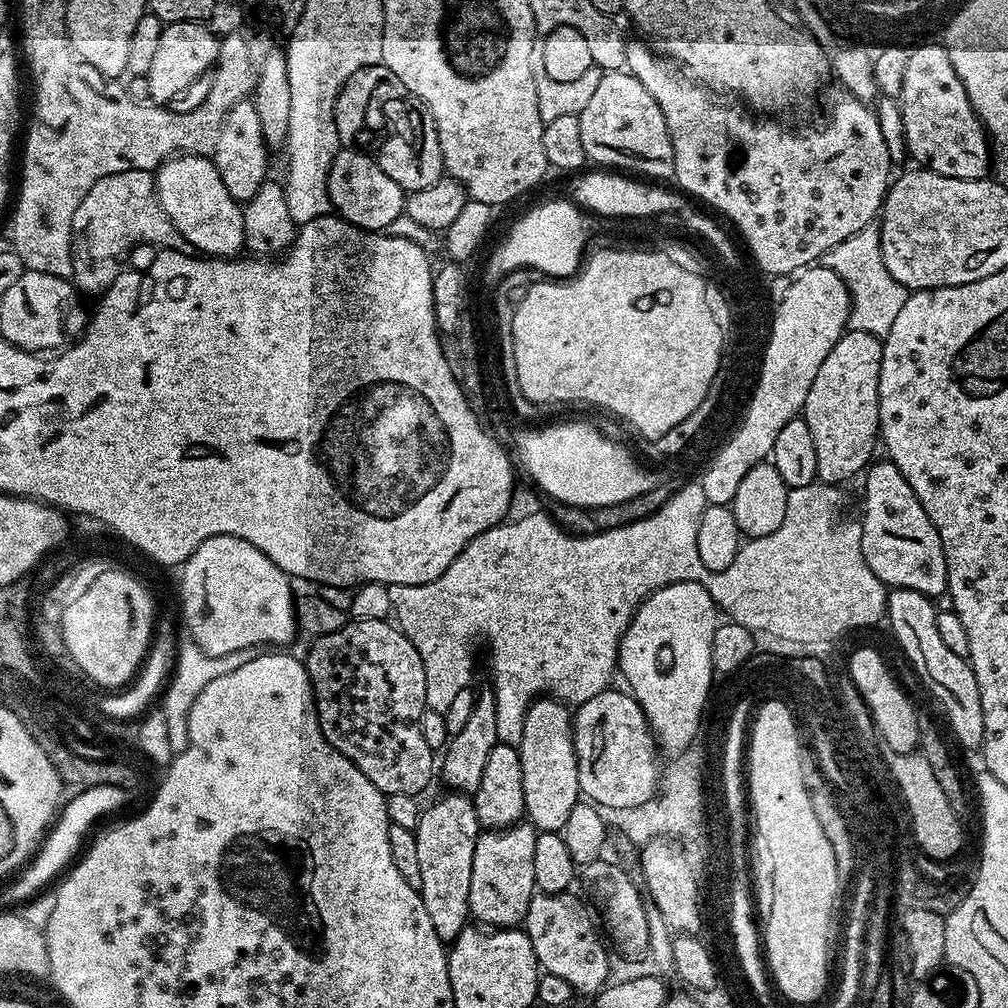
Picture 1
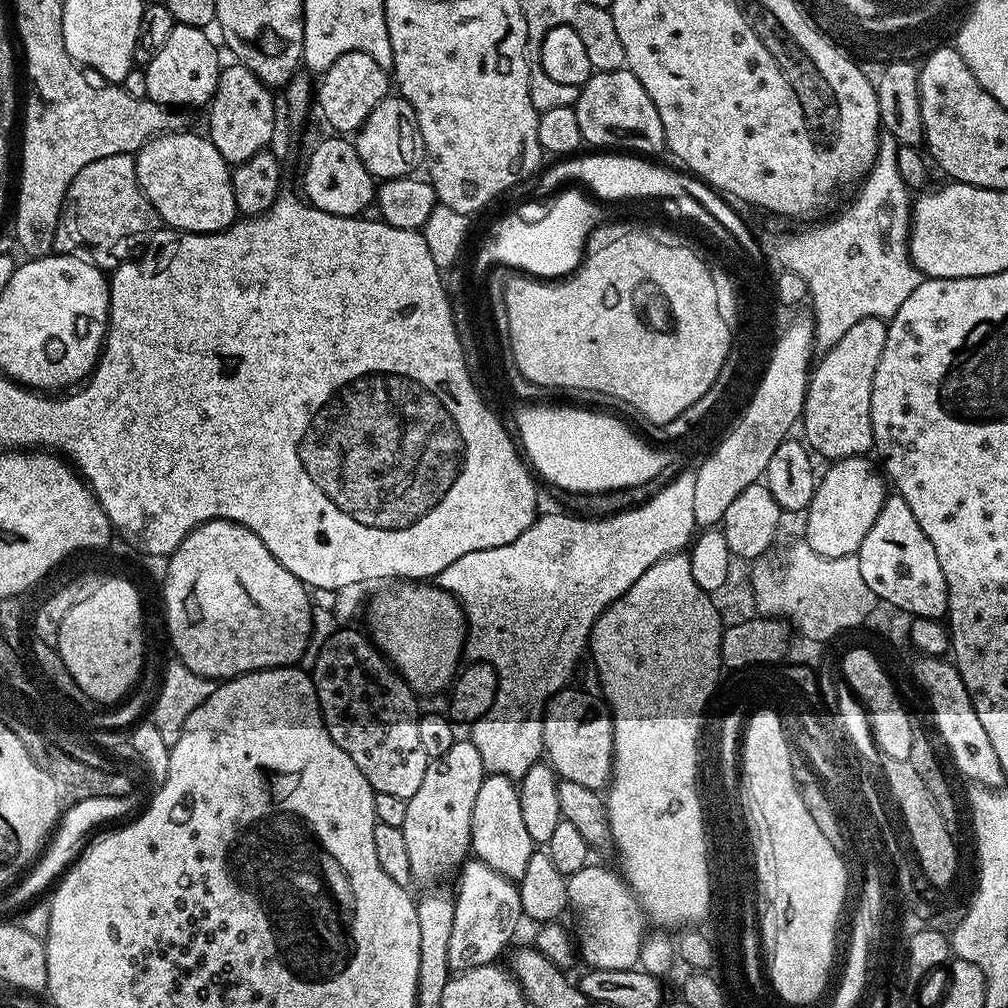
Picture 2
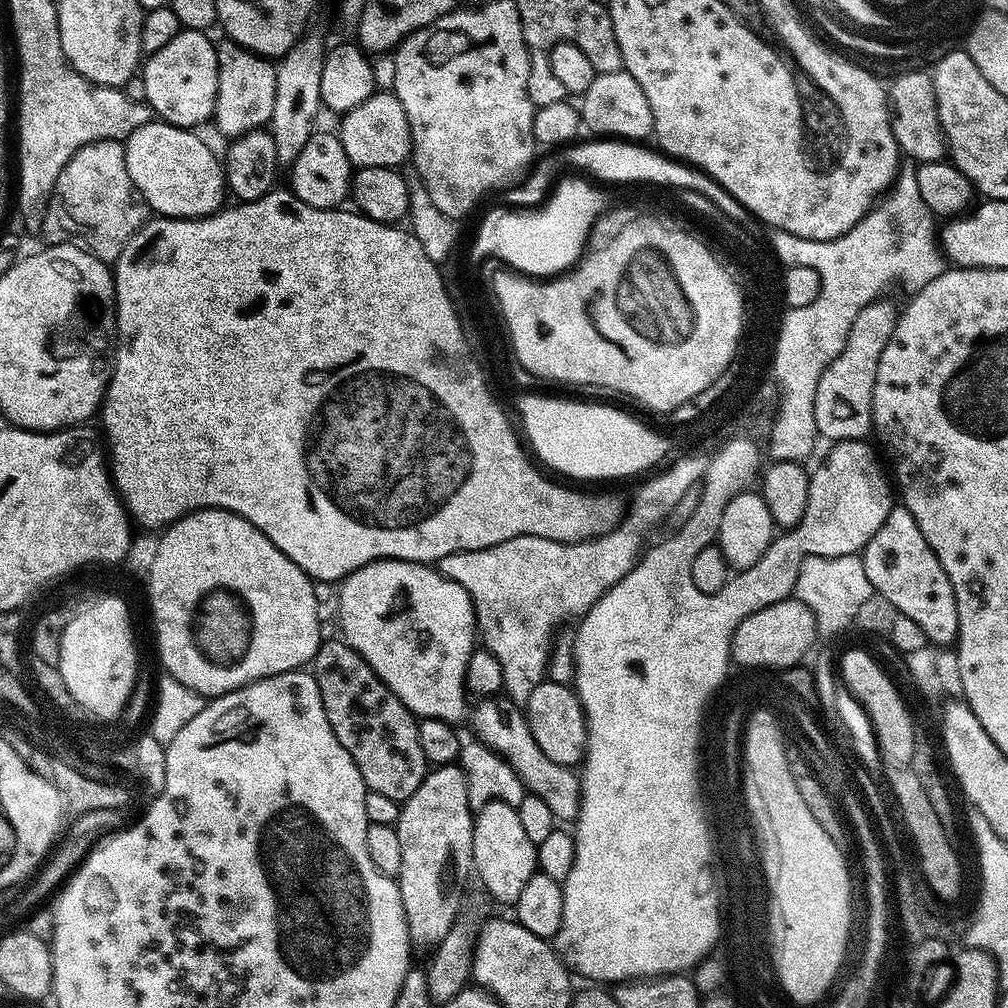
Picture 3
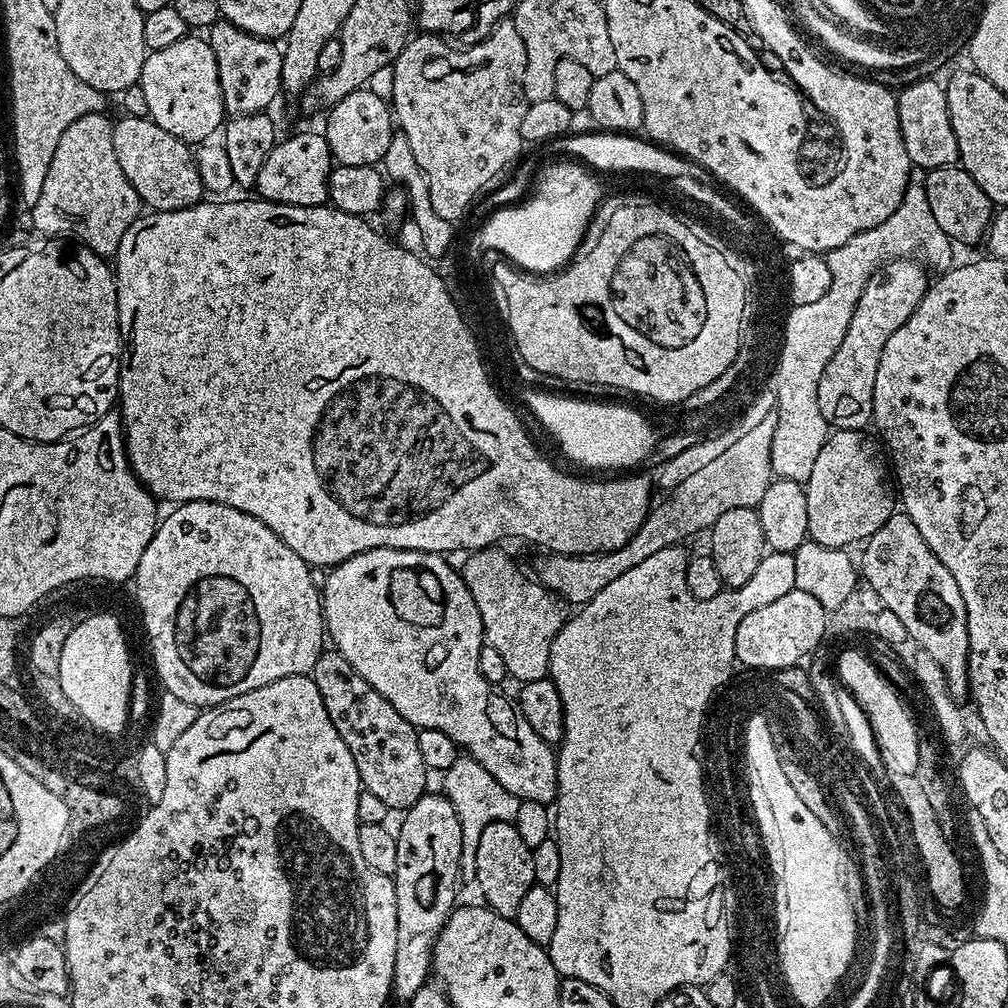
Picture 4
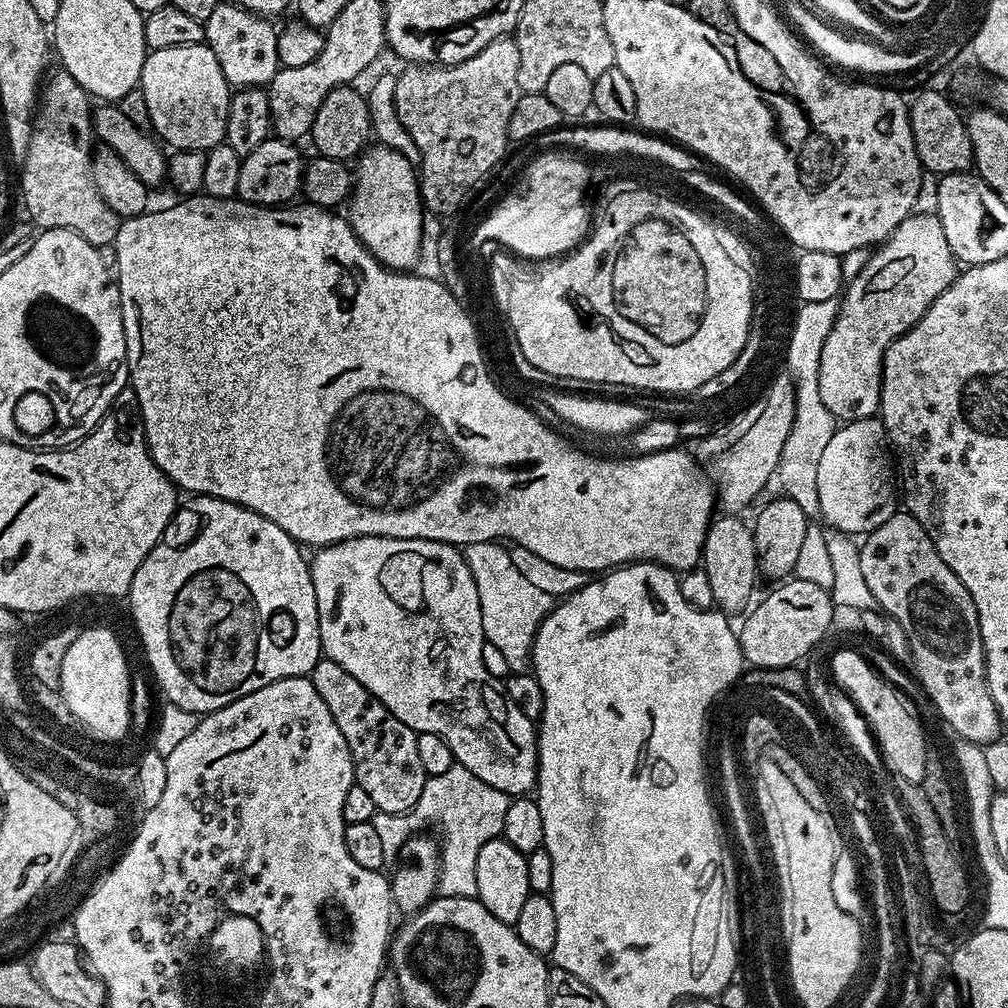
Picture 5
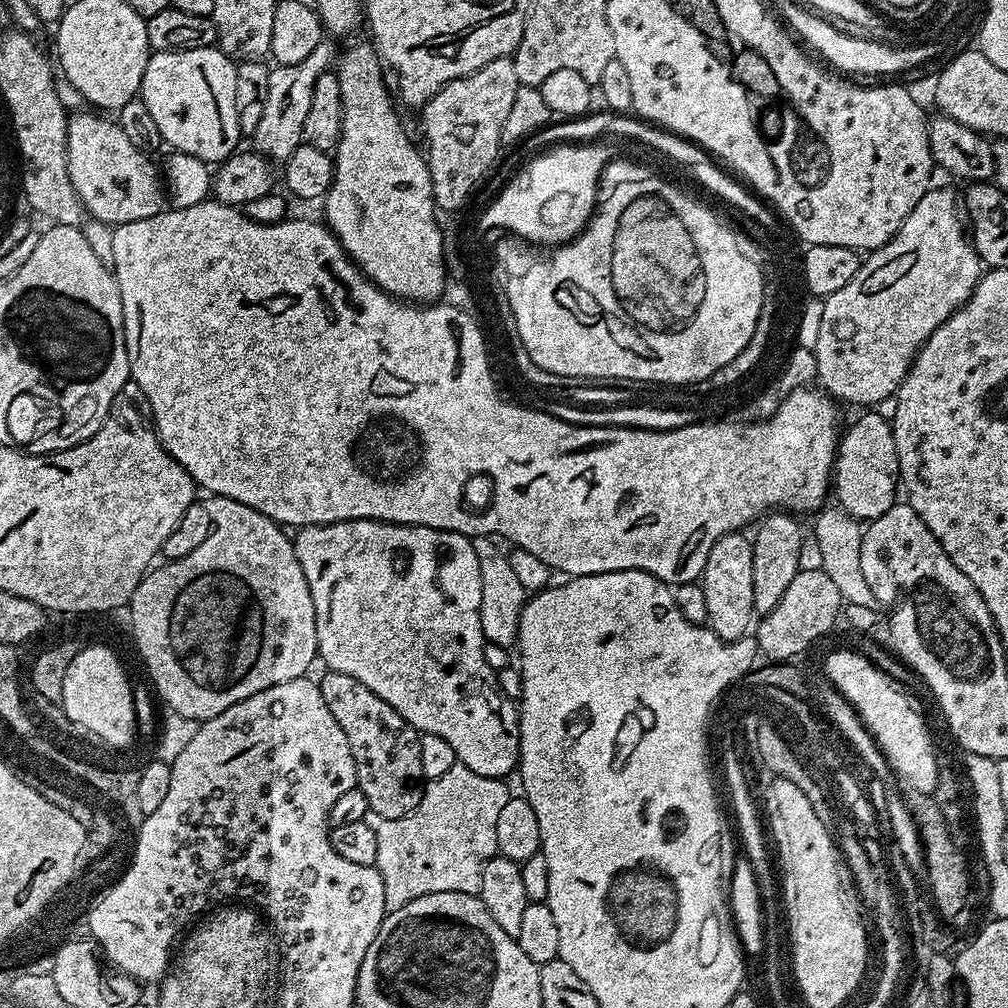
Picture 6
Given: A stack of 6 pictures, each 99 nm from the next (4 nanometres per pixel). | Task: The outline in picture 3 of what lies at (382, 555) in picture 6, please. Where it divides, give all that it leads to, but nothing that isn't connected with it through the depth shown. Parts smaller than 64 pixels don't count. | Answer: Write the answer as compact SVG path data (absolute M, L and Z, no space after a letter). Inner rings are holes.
M375 560L358 570L354 570L349 576L339 581L340 597L336 604L340 607L340 632L345 644L349 644L353 650L360 653L360 656L372 667L374 674L378 674L381 682L403 702L412 715L425 720L444 720L446 723L456 726L459 720L467 714L467 704L470 697L464 687L466 678L466 662L470 662L470 654L478 644L478 625L476 623L476 611L472 605L470 594L458 582L446 578L435 567L426 564L415 564L405 560ZM484 698L472 712L472 728L475 739L493 748L507 764L518 774L525 789L531 795L542 798L546 806L550 806L550 814L554 814L557 822L571 821L575 813L580 811L580 777L567 764L550 762L538 742L534 742L534 734L530 734L528 720L519 707L507 708L496 698Z

